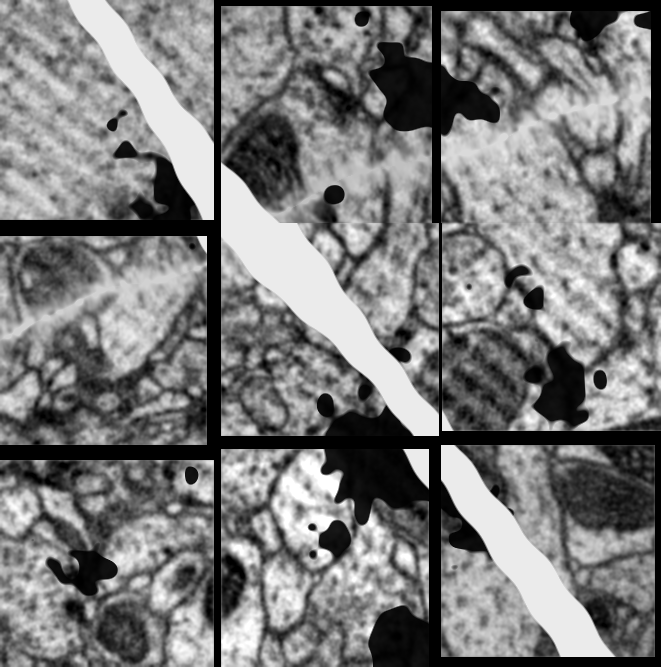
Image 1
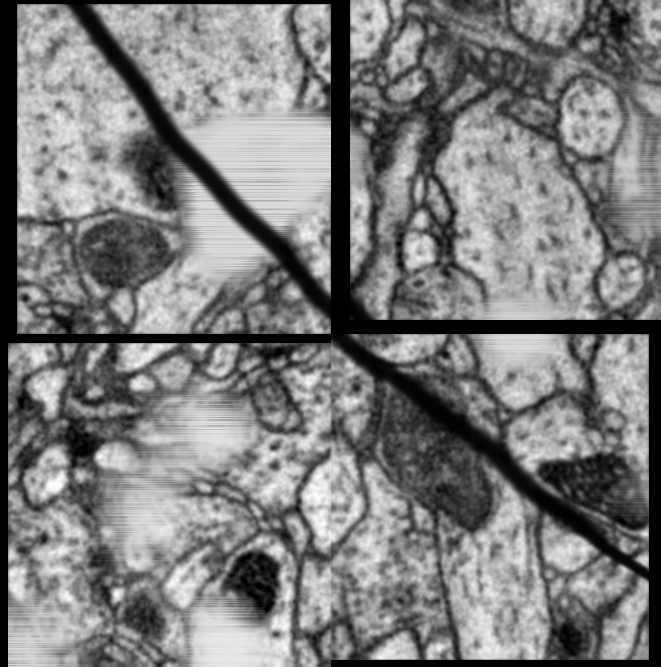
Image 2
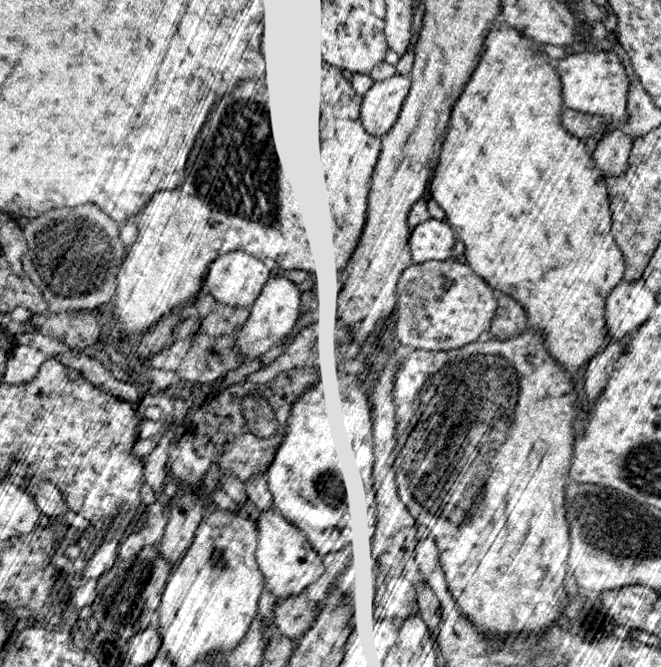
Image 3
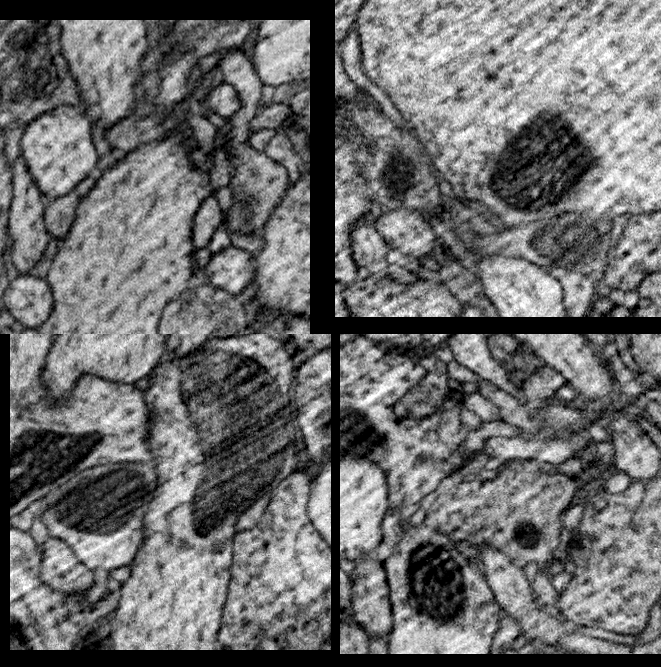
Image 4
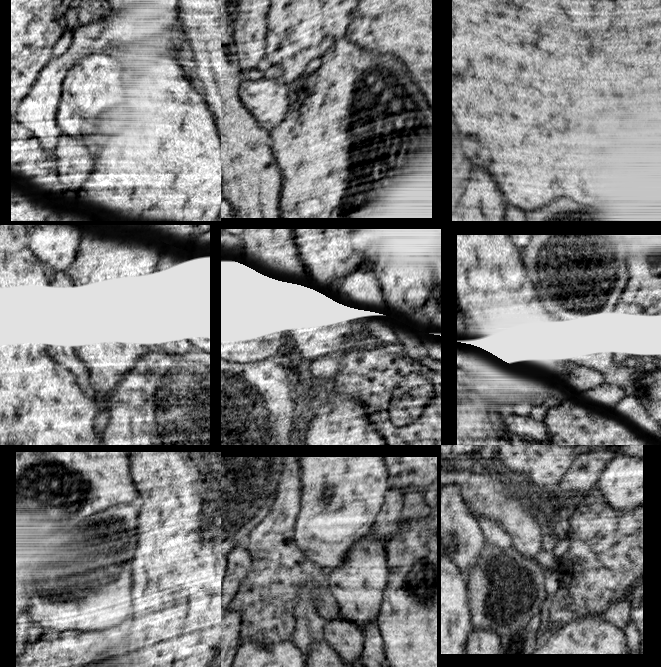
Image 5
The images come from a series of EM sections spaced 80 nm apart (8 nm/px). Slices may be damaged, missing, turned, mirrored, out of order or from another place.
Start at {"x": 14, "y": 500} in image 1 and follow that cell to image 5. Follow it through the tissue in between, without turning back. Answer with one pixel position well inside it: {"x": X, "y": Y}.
{"x": 625, "y": 482}

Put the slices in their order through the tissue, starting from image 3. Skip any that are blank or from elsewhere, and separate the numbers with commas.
3, 5, 1, 2, 4

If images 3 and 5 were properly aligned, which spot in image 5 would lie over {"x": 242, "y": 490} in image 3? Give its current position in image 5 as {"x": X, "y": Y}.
{"x": 412, "y": 489}

